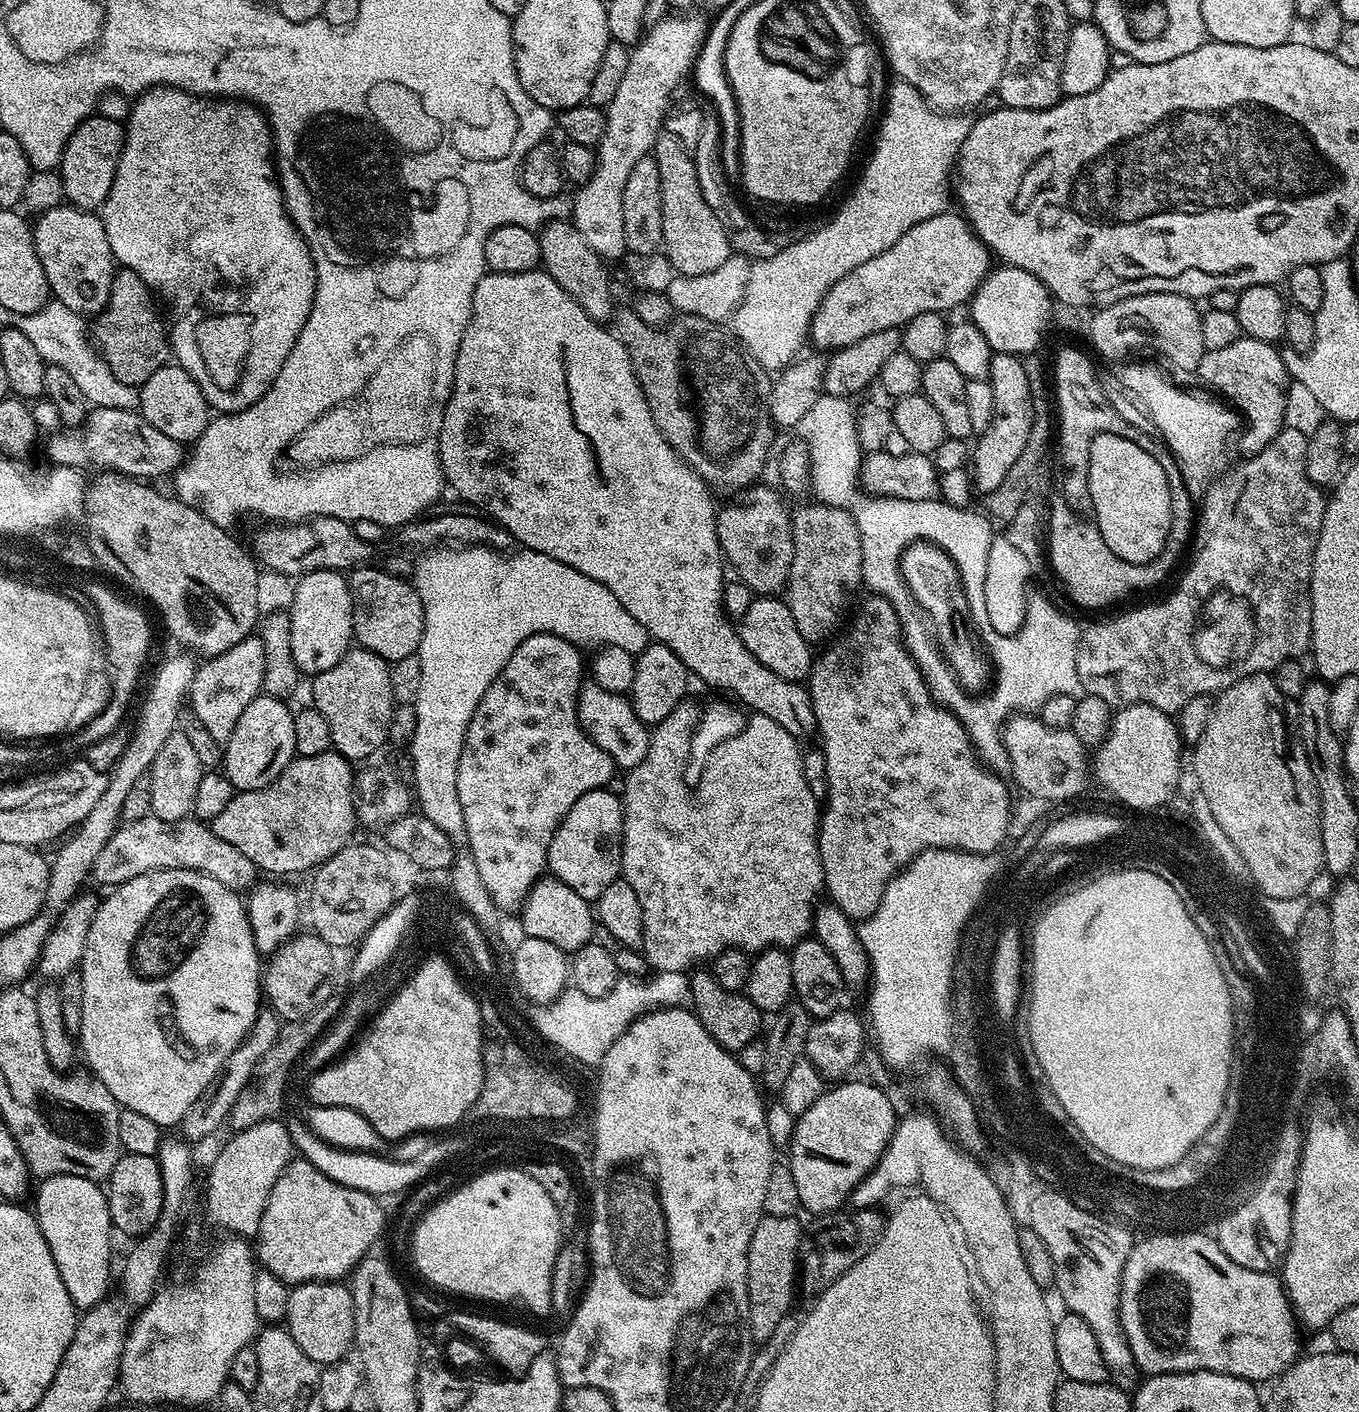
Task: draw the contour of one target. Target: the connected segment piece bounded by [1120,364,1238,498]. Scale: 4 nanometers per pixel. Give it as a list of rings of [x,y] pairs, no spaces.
[[[1132,364],[1122,369],[1120,384],[1129,388],[1140,399],[1145,414],[1152,419],[1151,427],[1178,462],[1178,470],[1186,490],[1194,498],[1203,498],[1212,489],[1225,467],[1224,451],[1228,448],[1228,439],[1232,435],[1233,439],[1238,432],[1237,413],[1219,399],[1216,401],[1208,396],[1183,392],[1178,385],[1171,384],[1158,369],[1151,368],[1148,364]]]

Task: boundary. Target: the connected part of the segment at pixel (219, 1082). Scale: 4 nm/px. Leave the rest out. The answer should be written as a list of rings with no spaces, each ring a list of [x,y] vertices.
[[[262,1010],[258,1013],[248,1035],[236,1047],[234,1054],[230,1054],[230,1058],[226,1058],[226,1062],[218,1070],[218,1074],[212,1079],[210,1086],[206,1086],[206,1090],[202,1090],[198,1102],[194,1102],[194,1106],[190,1106],[190,1110],[186,1110],[186,1114],[180,1120],[178,1132],[183,1139],[189,1142],[204,1140],[219,1130],[220,1123],[223,1125],[229,1119],[229,1112],[239,1095],[242,1094],[242,1090],[247,1087],[256,1064],[266,1054],[270,1046],[275,1045],[281,1025],[282,1021],[275,1012]]]

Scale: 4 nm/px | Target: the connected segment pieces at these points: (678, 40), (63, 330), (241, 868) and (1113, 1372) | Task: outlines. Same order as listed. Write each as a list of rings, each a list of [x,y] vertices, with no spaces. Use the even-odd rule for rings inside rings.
[[[669,14],[664,20],[658,22],[656,26],[647,29],[640,43],[631,49],[632,57],[630,58],[630,67],[626,69],[626,74],[624,75],[621,88],[614,94],[614,98],[609,102],[606,109],[606,134],[602,138],[602,142],[599,144],[598,151],[596,152],[596,168],[592,172],[592,177],[575,189],[576,197],[571,197],[570,200],[570,216],[574,221],[578,232],[582,234],[582,238],[586,240],[586,245],[590,246],[590,249],[596,252],[597,255],[600,256],[600,259],[605,262],[611,262],[611,260],[618,259],[620,255],[625,255],[626,226],[622,222],[622,190],[626,190],[626,177],[630,175],[630,170],[634,170],[634,166],[637,164],[638,158],[649,155],[649,153],[655,149],[656,139],[660,133],[660,127],[664,125],[666,113],[669,111],[668,103],[672,100],[672,91],[674,91],[675,88],[687,78],[687,76],[689,79],[690,73],[695,69],[696,60],[700,56],[700,47],[704,44],[705,35],[706,24],[703,24],[703,22],[696,17],[696,14]]]
[[[55,298],[51,299],[42,310],[34,314],[15,317],[14,326],[30,338],[47,365],[58,365],[74,379],[79,389],[93,407],[122,410],[138,410],[140,392],[133,385],[114,377],[104,359],[96,352],[88,331],[85,317],[80,316],[70,306],[65,306]]]
[[[149,814],[117,827],[110,842],[106,842],[98,854],[92,867],[91,879],[100,884],[115,886],[130,882],[130,878],[160,872],[162,869],[189,869],[192,872],[206,873],[237,894],[249,891],[258,878],[256,864],[236,846],[214,834],[211,827],[203,821],[189,818],[168,824]]]
[[[1044,1190],[1048,1192],[1040,1192],[1031,1197],[1028,1201],[1028,1221],[1027,1227],[1034,1230],[1034,1234],[1038,1234],[1038,1238],[1042,1238],[1042,1242],[1046,1242],[1046,1250],[1050,1250],[1050,1258],[1054,1258],[1054,1278],[1056,1279],[1054,1285],[1054,1292],[1060,1295],[1060,1300],[1065,1305],[1063,1306],[1067,1311],[1078,1314],[1081,1318],[1087,1322],[1090,1326],[1090,1330],[1094,1330],[1094,1339],[1098,1341],[1098,1350],[1102,1350],[1102,1359],[1106,1362],[1106,1370],[1108,1371],[1111,1383],[1115,1384],[1117,1388],[1123,1388],[1125,1390],[1132,1390],[1137,1387],[1138,1379],[1138,1369],[1136,1363],[1134,1362],[1134,1354],[1130,1354],[1130,1346],[1126,1342],[1126,1334],[1122,1330],[1120,1325],[1120,1283],[1122,1282],[1122,1270],[1126,1266],[1126,1258],[1130,1254],[1134,1243],[1134,1236],[1131,1236],[1127,1232],[1128,1228],[1125,1227],[1123,1223],[1116,1222],[1116,1224],[1111,1224],[1110,1221],[1106,1220],[1103,1215],[1088,1212],[1085,1209],[1080,1208],[1071,1200],[1068,1195],[1059,1190]]]

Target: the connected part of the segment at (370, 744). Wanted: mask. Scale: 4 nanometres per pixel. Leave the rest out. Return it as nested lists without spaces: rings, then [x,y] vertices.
[[[359,646],[349,647],[344,653],[342,659],[330,670],[322,670],[317,676],[311,677],[312,700],[311,707],[326,718],[330,725],[330,738],[332,739],[332,748],[339,756],[344,756],[349,762],[364,760],[367,756],[372,756],[388,740],[388,727],[392,724],[392,708],[394,701],[392,691],[390,690],[390,664],[383,660],[378,654]]]

